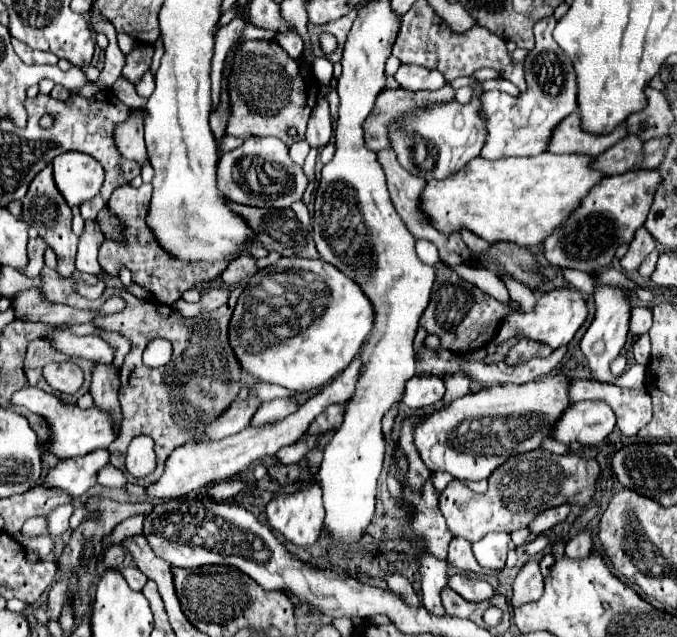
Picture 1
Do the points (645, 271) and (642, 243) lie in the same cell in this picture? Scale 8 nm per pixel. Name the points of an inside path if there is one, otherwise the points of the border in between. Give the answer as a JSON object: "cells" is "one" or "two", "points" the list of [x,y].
{"cells":"two","points":[[637,271],[641,267],[641,264],[645,261],[645,258],[654,249],[659,248]]}

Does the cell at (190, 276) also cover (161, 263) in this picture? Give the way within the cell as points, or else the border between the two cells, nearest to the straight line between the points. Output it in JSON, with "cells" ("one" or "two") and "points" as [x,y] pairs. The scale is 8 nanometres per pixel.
{"cells":"one","points":[[176,272]]}

